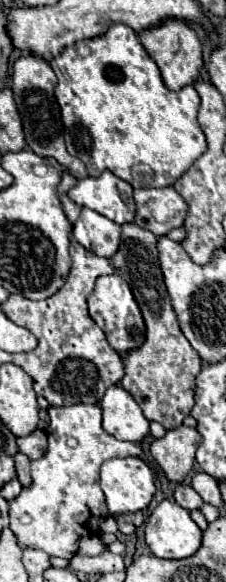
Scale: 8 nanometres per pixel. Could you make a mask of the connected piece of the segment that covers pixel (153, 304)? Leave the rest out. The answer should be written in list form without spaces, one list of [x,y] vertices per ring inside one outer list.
[[[123,224],[121,246],[111,260],[115,272],[129,284],[145,322],[145,342],[139,348],[121,354],[125,376],[119,384],[135,398],[147,420],[159,422],[165,430],[173,430],[193,408],[195,378],[201,372],[201,358],[183,336],[163,284],[157,258],[157,236],[137,224]]]

